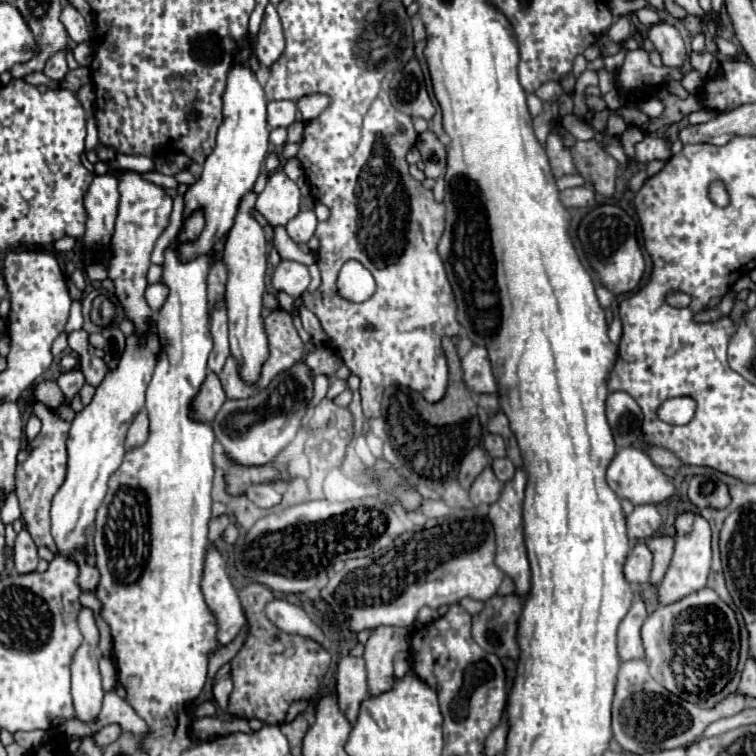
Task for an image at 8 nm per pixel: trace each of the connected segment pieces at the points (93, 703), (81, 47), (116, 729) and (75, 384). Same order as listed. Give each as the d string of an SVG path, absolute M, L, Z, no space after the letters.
M88 608L80 610L78 626L84 636L80 648L74 654L72 660L72 700L76 718L82 722L96 722L100 708L102 708L102 682L100 682L100 670L96 660L96 648L98 648L98 628L94 622L94 614Z
M88 42L78 44L72 50L72 54L74 54L74 60L78 62L78 66L90 66L90 62L92 62L92 50L90 50L90 44Z
M108 724L108 726L104 726L102 730L98 730L98 734L94 736L94 740L96 740L96 744L98 744L100 748L104 748L104 746L112 744L112 742L120 736L120 732L122 732L122 728L120 728L118 724Z
M72 370L72 372L64 372L64 376L58 376L56 384L62 388L62 392L66 394L66 404L70 404L72 396L78 394L78 390L84 386L84 374L80 370Z

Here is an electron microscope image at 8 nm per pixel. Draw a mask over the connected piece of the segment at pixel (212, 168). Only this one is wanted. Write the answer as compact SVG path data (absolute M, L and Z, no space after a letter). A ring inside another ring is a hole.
M246 38L244 48L236 54L236 64L228 74L228 84L224 92L224 122L218 128L216 146L212 154L206 158L204 168L196 184L188 186L184 192L184 218L192 216L196 210L204 212L206 226L196 240L186 240L176 246L182 262L190 262L196 256L210 254L214 244L232 228L234 216L238 212L238 204L242 196L252 190L264 158L268 156L268 122L266 122L266 96L256 78L256 74L244 64L250 56L250 42Z

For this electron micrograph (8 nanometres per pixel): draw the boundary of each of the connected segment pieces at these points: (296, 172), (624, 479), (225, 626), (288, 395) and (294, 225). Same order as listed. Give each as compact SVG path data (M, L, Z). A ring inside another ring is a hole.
M294 156L294 158L288 158L288 160L284 162L284 172L288 174L290 180L298 180L298 178L302 176L302 166L300 166L300 162L298 162L296 156Z
M632 446L616 452L614 460L608 466L608 486L616 492L618 498L628 498L632 504L660 504L676 492L670 478L664 476L664 472L652 464L648 454Z
M210 544L204 558L204 574L202 574L202 594L206 604L212 608L218 620L218 640L220 644L230 644L236 634L246 624L244 610L238 600L238 592L234 590L228 574L222 552Z
M296 362L292 368L280 372L268 388L246 400L226 400L210 422L224 452L244 466L260 466L282 452L296 436L308 412L308 402L314 396L312 376L306 362Z
M308 210L308 212L296 214L292 220L288 220L286 230L288 230L288 236L290 236L296 244L302 244L302 242L308 242L308 240L314 236L316 224L318 224L318 220L316 220L314 210Z

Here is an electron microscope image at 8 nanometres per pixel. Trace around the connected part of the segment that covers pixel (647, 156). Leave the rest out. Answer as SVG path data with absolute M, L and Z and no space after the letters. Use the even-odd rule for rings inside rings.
M644 134L642 142L636 144L636 160L640 164L648 164L652 160L668 160L670 158L670 148L664 144L662 138Z

